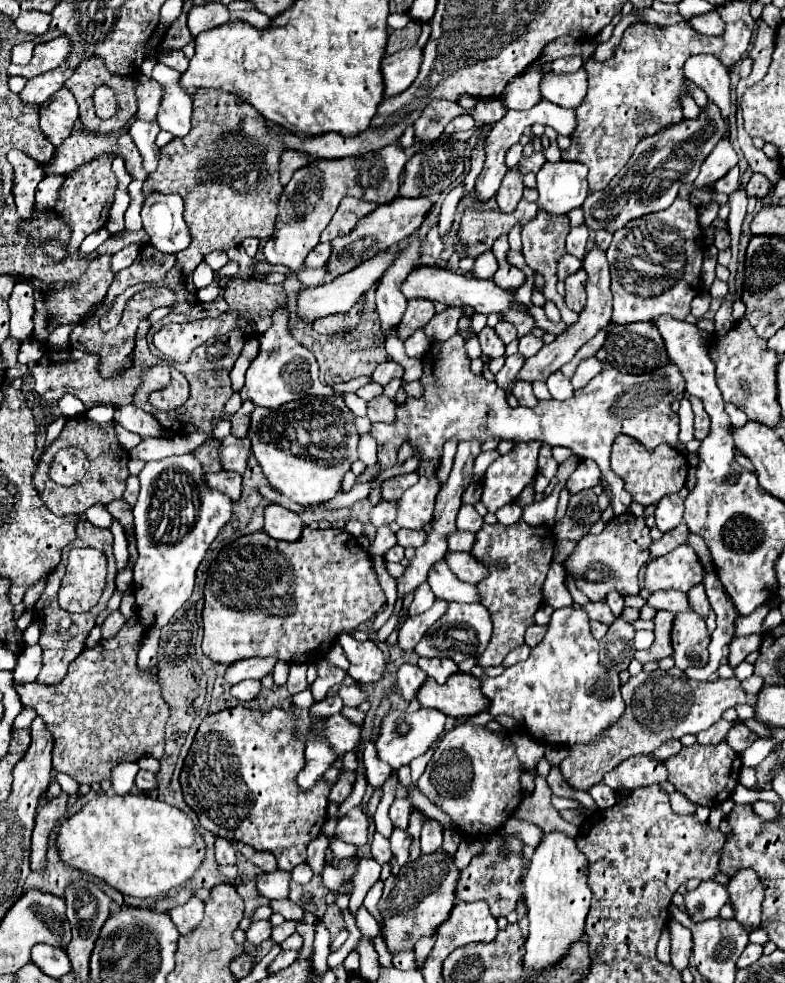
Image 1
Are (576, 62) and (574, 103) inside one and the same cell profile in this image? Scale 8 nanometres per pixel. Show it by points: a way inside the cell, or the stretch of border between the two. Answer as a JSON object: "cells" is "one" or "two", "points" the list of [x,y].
{"cells":"two","points":[[549,69],[551,69],[554,73],[566,74],[575,73],[576,71],[579,71],[581,68],[583,68]]}

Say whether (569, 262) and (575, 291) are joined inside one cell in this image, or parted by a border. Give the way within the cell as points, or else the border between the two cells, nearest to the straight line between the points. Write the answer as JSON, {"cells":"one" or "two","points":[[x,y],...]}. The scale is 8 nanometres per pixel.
{"cells":"two","points":[[565,282],[565,280],[570,275],[577,273],[580,269],[583,268]]}

